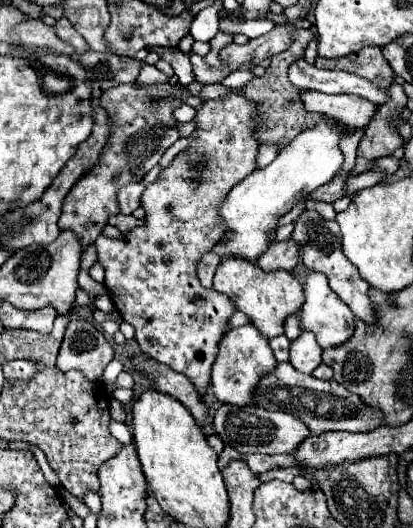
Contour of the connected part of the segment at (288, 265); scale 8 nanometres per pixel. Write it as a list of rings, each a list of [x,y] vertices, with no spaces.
[[[294,240],[272,242],[270,248],[258,258],[258,266],[264,272],[274,272],[274,270],[292,272],[298,260],[300,260],[300,246],[294,244]]]

